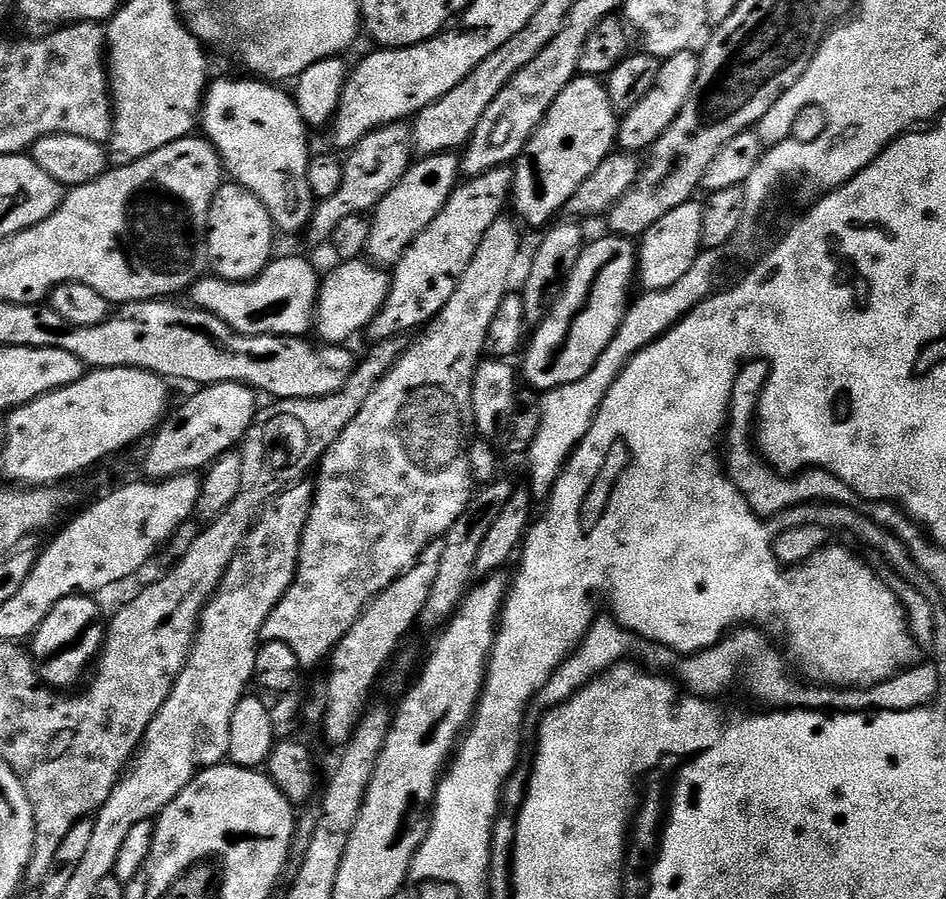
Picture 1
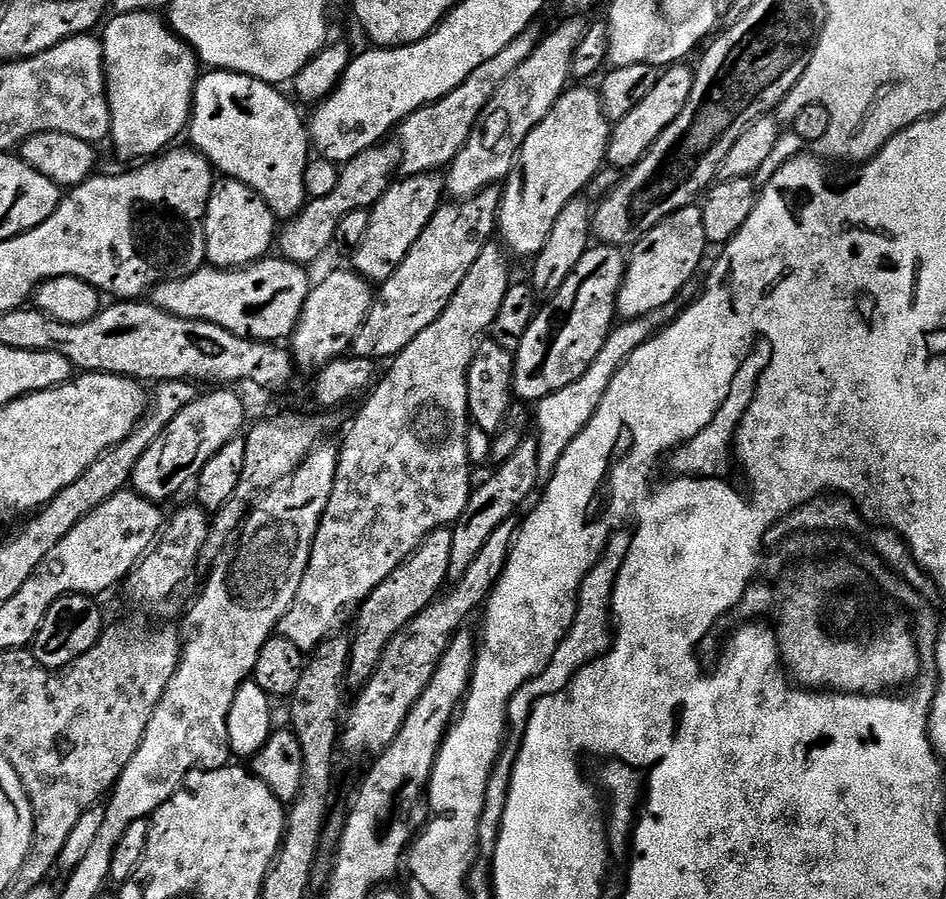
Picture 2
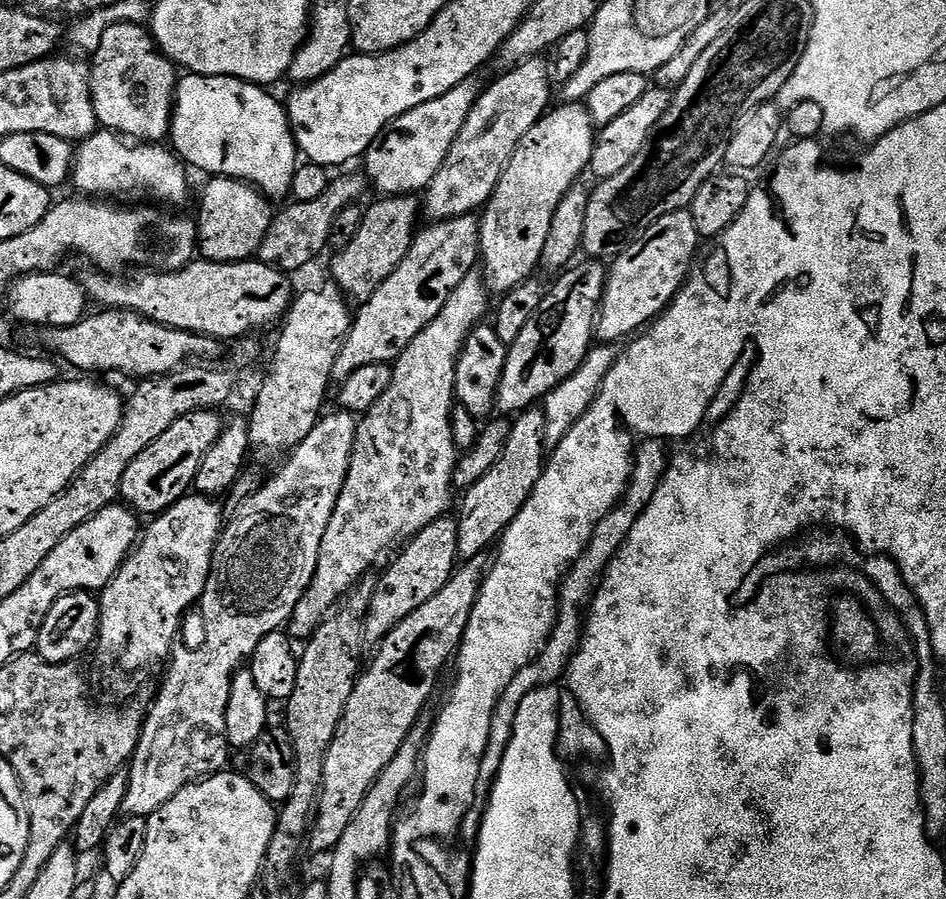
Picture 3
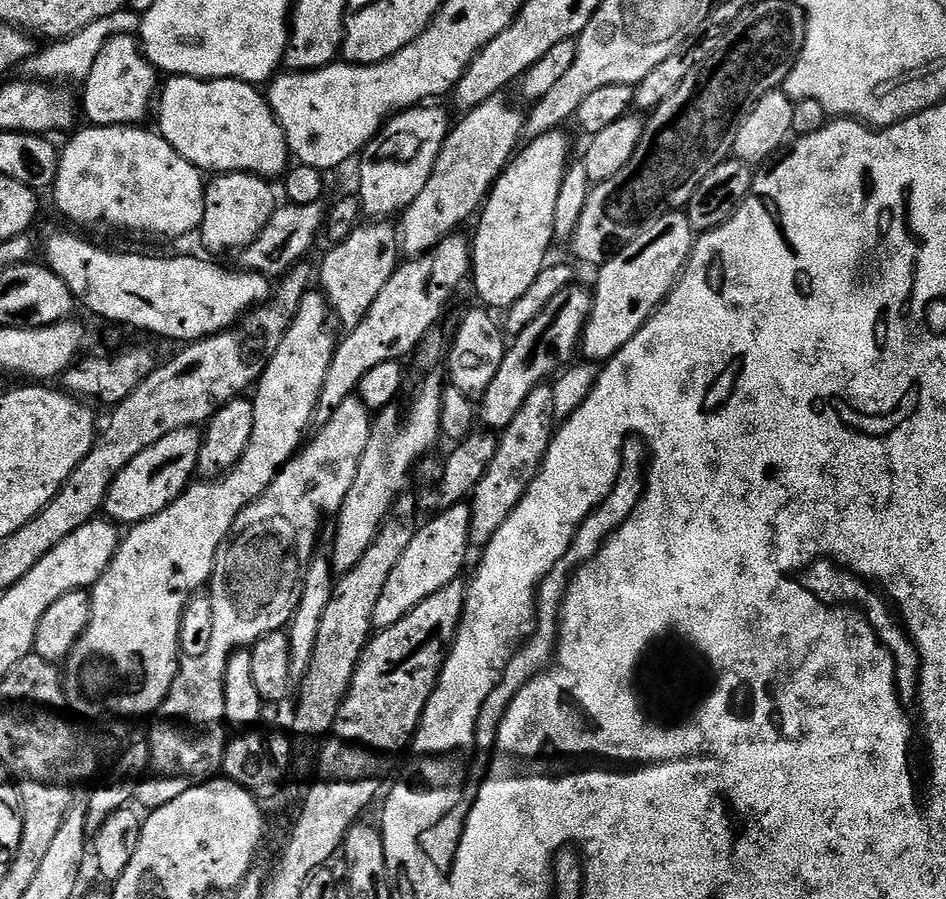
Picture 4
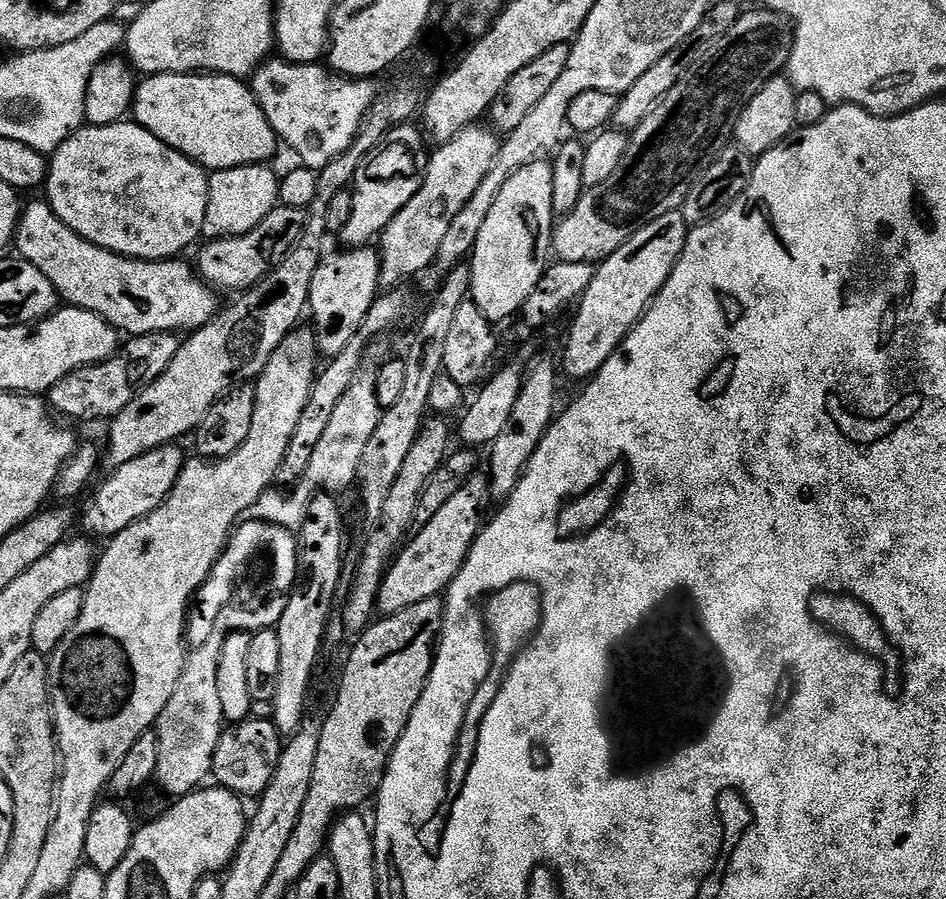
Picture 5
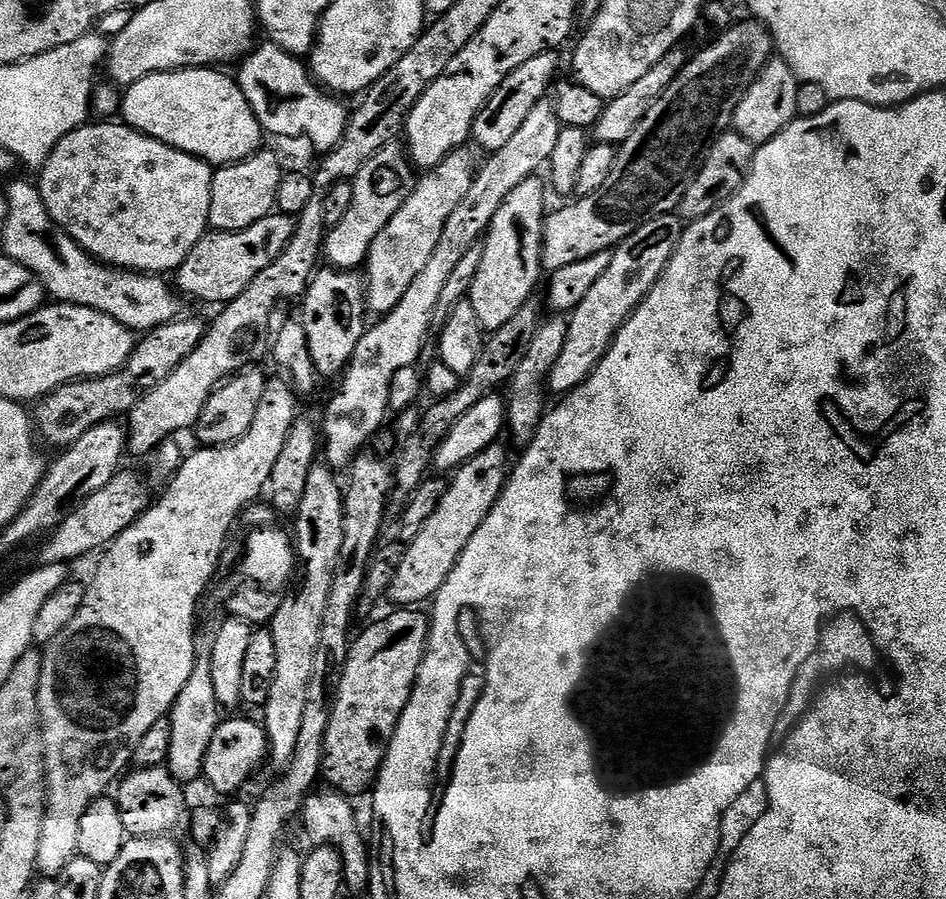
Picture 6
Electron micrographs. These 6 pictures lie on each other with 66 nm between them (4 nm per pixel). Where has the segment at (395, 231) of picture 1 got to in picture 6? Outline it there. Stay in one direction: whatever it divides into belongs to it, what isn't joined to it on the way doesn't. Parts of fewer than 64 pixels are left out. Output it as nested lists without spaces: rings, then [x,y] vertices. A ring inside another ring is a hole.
[[[324,266],[312,277],[302,297],[306,342],[314,358],[317,377],[335,381],[343,377],[354,350],[366,331],[366,284],[356,270],[337,270]],[[360,275],[360,276],[359,276]],[[336,376],[336,377],[335,377]]]

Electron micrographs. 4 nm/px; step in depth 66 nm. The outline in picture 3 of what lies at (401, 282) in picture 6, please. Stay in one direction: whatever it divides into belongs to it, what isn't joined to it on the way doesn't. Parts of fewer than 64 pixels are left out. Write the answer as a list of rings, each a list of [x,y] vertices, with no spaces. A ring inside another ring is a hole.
[[[547,59],[523,60],[505,72],[508,73],[481,91],[474,110],[470,110],[470,118],[466,118],[466,126],[462,126],[462,134],[454,138],[454,146],[450,146],[450,154],[442,162],[442,170],[434,174],[423,193],[423,211],[427,215],[429,212],[433,221],[471,216],[483,209],[491,200],[518,142],[526,138],[526,130],[533,128],[549,111],[548,99],[552,96],[554,80]]]

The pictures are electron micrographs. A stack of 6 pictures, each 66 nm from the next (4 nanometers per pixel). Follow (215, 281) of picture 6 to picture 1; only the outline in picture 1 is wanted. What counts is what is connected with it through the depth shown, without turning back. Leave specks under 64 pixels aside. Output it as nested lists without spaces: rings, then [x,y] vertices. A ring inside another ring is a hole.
[[[404,122],[387,124],[376,128],[362,142],[358,142],[347,153],[348,160],[343,161],[344,173],[342,186],[338,194],[328,200],[319,201],[312,209],[312,220],[306,229],[306,237],[312,244],[327,245],[332,235],[342,223],[342,218],[362,216],[371,213],[394,186],[408,173],[414,163],[414,149],[409,125]]]

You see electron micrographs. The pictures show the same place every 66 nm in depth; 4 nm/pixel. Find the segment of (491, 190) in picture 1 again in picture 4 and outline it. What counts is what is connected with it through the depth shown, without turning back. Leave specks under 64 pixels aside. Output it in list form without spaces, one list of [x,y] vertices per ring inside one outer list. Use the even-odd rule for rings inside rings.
[[[453,234],[439,240],[432,249],[405,259],[395,274],[382,286],[382,294],[374,298],[374,306],[366,310],[362,322],[339,341],[332,356],[326,382],[322,382],[320,402],[312,416],[312,424],[330,422],[334,410],[342,402],[353,399],[360,380],[374,366],[391,360],[403,361],[421,347],[424,335],[435,326],[460,283],[469,279],[472,271],[472,246],[469,237]]]

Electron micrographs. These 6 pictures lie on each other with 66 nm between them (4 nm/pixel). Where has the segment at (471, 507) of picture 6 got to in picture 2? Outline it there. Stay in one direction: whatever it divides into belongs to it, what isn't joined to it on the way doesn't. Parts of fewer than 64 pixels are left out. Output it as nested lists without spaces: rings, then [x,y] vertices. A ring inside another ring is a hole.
[[[451,527],[439,528],[430,533],[420,545],[420,549],[386,578],[382,586],[374,586],[374,590],[358,609],[356,620],[356,633],[351,633],[352,649],[350,650],[350,662],[346,684],[349,689],[359,690],[368,683],[378,665],[384,657],[384,651],[394,637],[403,632],[404,627],[426,606],[441,595],[440,587],[448,580],[450,562],[450,549],[454,542]]]

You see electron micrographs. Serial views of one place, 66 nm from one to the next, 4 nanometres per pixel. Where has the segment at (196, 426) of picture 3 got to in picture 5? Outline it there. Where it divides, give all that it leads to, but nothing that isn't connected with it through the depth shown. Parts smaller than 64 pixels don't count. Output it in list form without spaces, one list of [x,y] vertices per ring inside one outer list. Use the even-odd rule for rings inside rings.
[[[176,442],[163,444],[160,448],[142,454],[142,458],[134,458],[134,462],[126,462],[126,466],[111,469],[107,473],[109,476],[104,481],[103,479],[99,481],[100,489],[89,498],[88,505],[84,508],[84,528],[89,532],[85,533],[92,538],[97,538],[96,536],[111,538],[129,528],[134,522],[138,522],[143,516],[149,516],[151,512],[158,510],[160,503],[174,490],[180,477],[180,471],[184,469],[186,455],[184,456],[180,446]]]

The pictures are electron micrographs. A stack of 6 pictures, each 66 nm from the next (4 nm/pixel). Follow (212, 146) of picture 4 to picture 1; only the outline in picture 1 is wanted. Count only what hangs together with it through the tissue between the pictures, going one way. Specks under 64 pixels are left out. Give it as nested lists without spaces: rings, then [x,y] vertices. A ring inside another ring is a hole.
[[[248,78],[252,80],[216,80],[213,79],[207,85],[207,91],[203,100],[202,109],[202,128],[204,126],[203,135],[209,140],[220,153],[220,159],[223,160],[227,175],[231,177],[237,184],[241,184],[246,190],[250,190],[262,202],[262,206],[266,206],[266,210],[270,214],[273,225],[281,233],[284,232],[300,232],[303,233],[307,229],[309,222],[312,220],[312,209],[314,207],[314,197],[310,190],[310,182],[308,181],[308,162],[310,159],[310,151],[308,152],[308,135],[310,129],[304,123],[302,114],[298,114],[298,106],[295,99],[291,95],[288,96],[283,92],[283,87],[273,86],[268,82],[261,82],[256,78]]]

